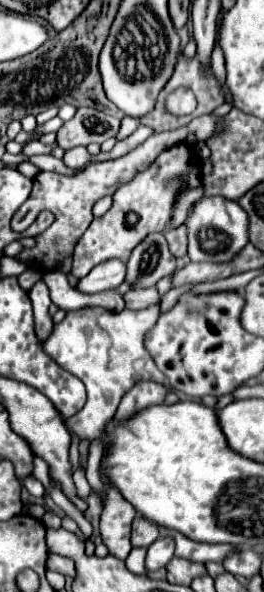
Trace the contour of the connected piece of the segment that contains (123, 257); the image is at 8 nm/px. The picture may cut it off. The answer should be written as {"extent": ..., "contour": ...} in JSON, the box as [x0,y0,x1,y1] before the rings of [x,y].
{"extent":[71,142,201,278],"contour":[[[179,142],[167,148],[165,152],[161,152],[157,160],[153,162],[153,166],[137,174],[129,184],[123,184],[117,188],[117,192],[113,194],[113,206],[109,208],[109,212],[93,220],[91,226],[85,230],[85,234],[79,238],[79,242],[75,244],[75,252],[73,252],[71,274],[75,278],[83,278],[91,268],[111,258],[127,262],[127,258],[131,256],[131,250],[139,242],[143,242],[147,234],[163,232],[167,228],[167,222],[171,220],[171,210],[175,204],[177,190],[183,184],[197,186],[199,182],[201,182],[199,168],[193,162],[193,152],[185,142]]]}

